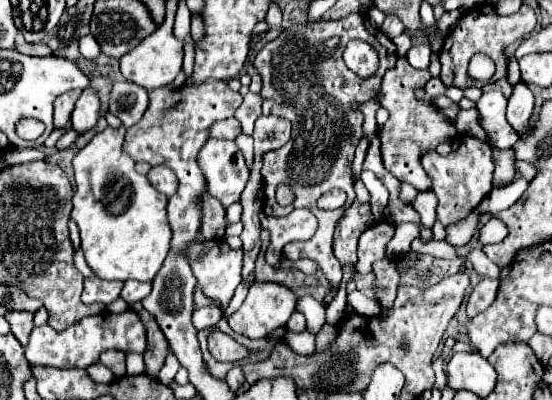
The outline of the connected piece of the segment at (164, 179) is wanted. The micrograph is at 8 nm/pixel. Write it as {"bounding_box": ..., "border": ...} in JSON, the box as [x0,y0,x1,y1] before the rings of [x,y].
{"bounding_box":[148,166,178,198],"border":[[[154,166],[150,172],[148,172],[148,180],[150,180],[150,184],[158,190],[158,192],[162,192],[162,194],[166,194],[168,198],[176,192],[176,188],[178,188],[178,178],[176,178],[176,174],[170,170],[170,168],[166,168],[166,166]]]}

